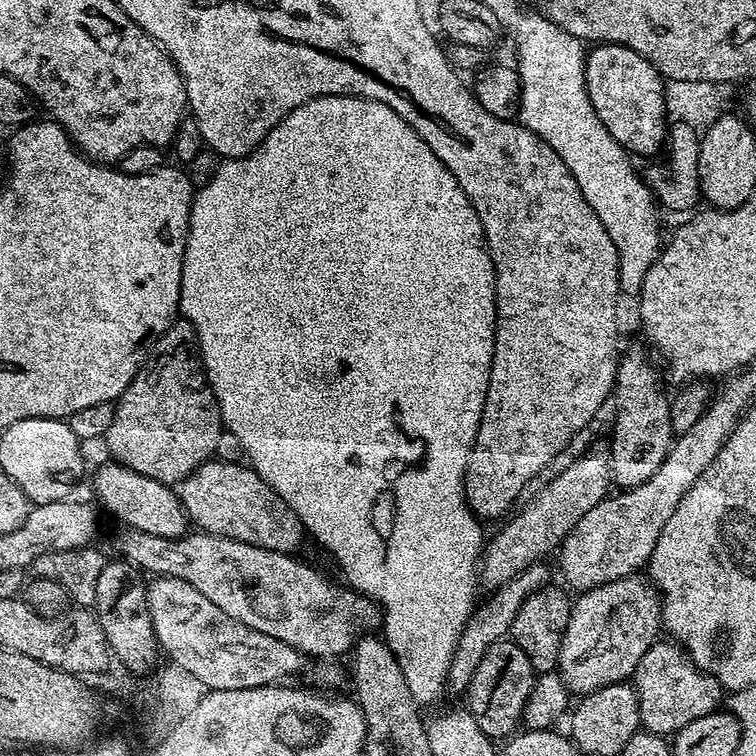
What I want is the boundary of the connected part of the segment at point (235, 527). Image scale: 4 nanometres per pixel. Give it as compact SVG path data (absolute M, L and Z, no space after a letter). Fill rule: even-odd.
M217 459L215 463L204 464L179 485L178 495L191 523L201 524L199 527L205 533L289 554L299 553L300 543L306 540L304 523L298 514L278 498L276 491L252 467L243 463Z

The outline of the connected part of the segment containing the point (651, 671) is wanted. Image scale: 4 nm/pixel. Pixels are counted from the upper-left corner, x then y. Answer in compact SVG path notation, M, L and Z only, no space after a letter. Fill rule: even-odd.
M657 642L651 648L648 648L646 654L642 654L642 662L638 662L636 671L630 677L637 694L637 700L640 703L641 725L655 736L665 738L671 737L678 730L682 730L682 726L694 722L694 718L702 718L706 714L717 711L722 704L722 696L720 700L722 689L716 679L698 668L692 661L692 657L679 643L667 643Z

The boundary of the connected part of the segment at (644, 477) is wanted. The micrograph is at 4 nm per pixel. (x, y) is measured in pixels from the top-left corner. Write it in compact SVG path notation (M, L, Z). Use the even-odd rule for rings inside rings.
M632 348L627 349L626 354L621 355L620 365L618 366L618 370L616 371L616 386L614 389L614 404L616 400L616 429L612 432L612 448L610 447L610 467L612 470L612 478L615 484L615 487L620 490L627 490L630 488L637 488L638 486L642 486L649 480L650 478L654 478L654 474L660 467L664 465L664 459L668 456L668 451L672 449L674 443L674 433L671 428L671 403L669 393L664 393L664 388L660 385L660 372L655 368L654 365L648 361L648 356L643 352L640 348Z

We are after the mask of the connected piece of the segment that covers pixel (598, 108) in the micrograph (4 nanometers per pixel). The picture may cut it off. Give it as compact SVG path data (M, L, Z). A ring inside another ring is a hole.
M596 44L593 49L586 56L584 85L602 126L606 126L606 130L610 130L612 137L629 153L652 156L659 148L661 151L666 140L666 113L660 73L649 65L646 58L621 44Z

